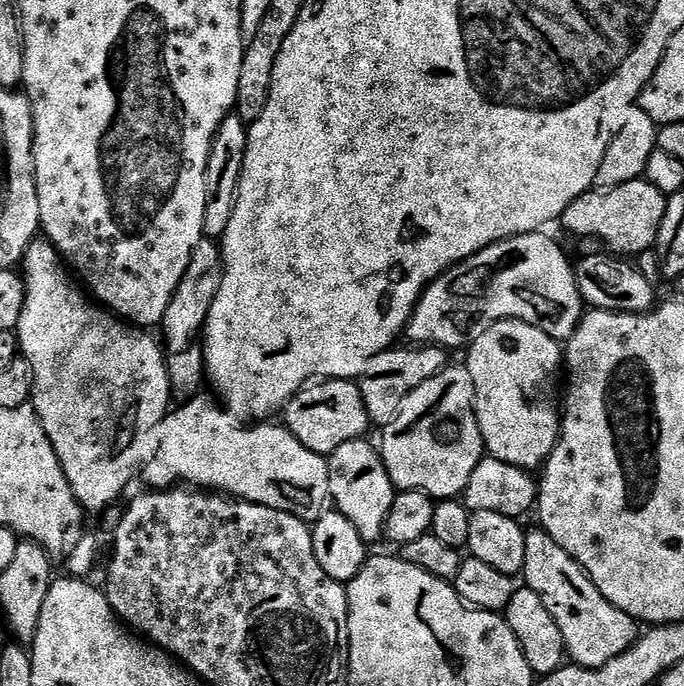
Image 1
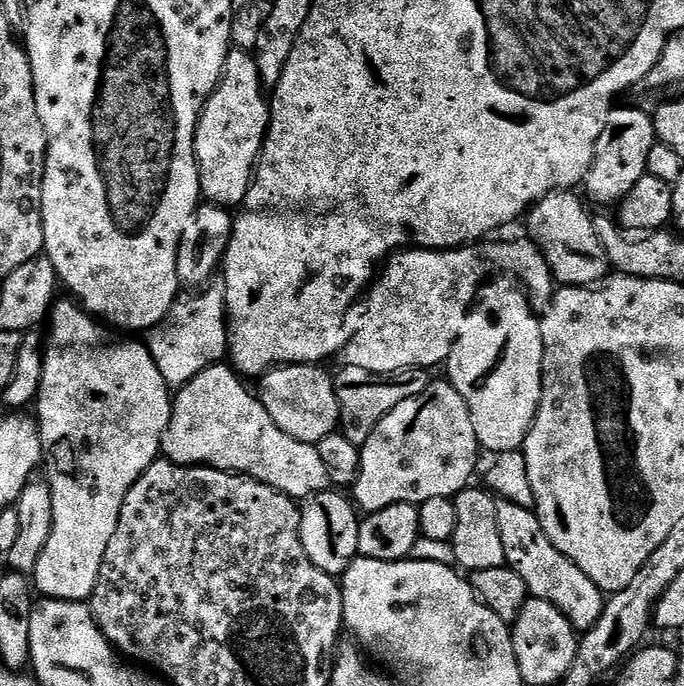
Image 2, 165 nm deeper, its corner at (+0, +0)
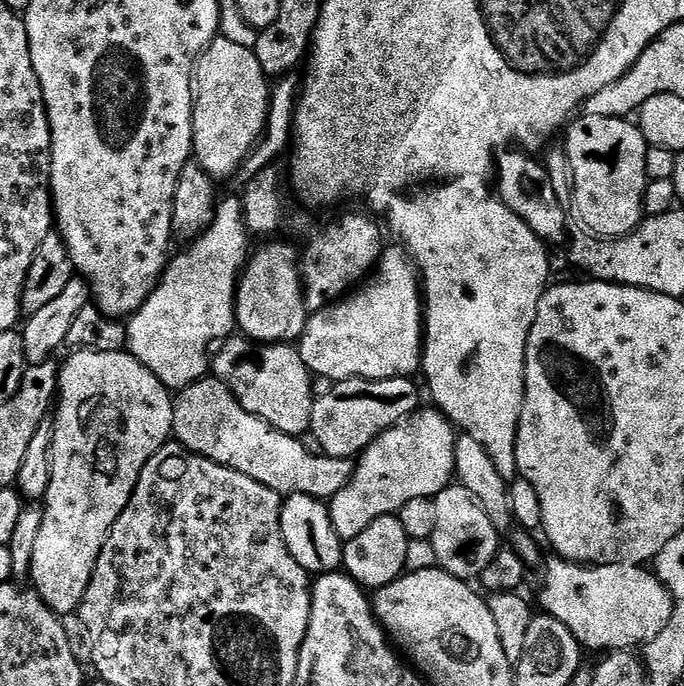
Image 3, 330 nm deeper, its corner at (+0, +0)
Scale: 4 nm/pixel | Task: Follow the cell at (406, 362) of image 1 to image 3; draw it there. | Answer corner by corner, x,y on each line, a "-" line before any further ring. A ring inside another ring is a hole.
395,376
389,380
349,378
333,383
330,394
315,397
310,422
314,438
322,445
323,455
339,460
352,460
411,412
421,407
420,392
415,379

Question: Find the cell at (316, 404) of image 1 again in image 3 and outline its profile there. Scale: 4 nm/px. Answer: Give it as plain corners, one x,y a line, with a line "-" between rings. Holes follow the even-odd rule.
233,334
215,349
210,372
228,387
248,411
287,436
303,437
311,429
313,375
302,362
299,347
291,343
262,344
243,334

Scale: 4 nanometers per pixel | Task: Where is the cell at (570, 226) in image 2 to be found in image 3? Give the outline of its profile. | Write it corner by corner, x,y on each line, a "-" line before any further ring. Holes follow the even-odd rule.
501,151
495,157
494,176
500,179
498,195
504,205
514,210
514,214
518,214
518,218
522,218
522,222
526,222
526,226
530,226
530,230
534,230
545,244
555,246
555,244
562,243
563,245
570,222
569,219
565,219
567,218
566,212
559,205
558,194
554,194
554,186
548,177
547,167
541,161
539,164
538,161
531,160
524,153
527,151
516,151
520,152

